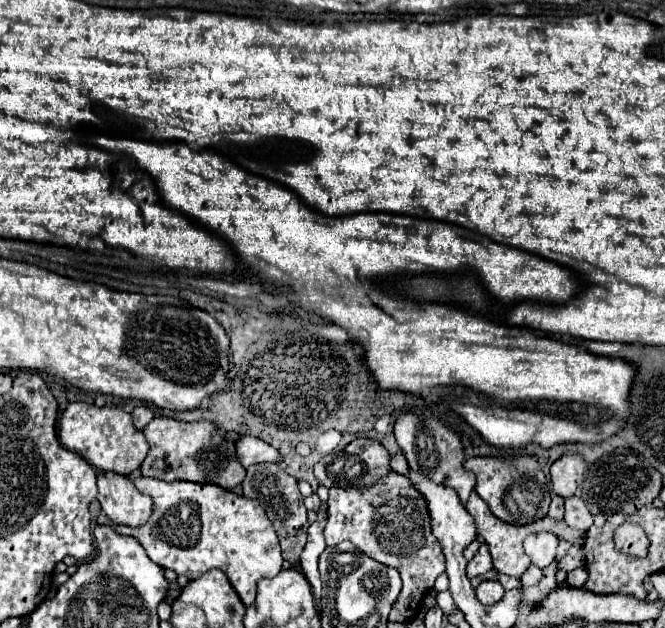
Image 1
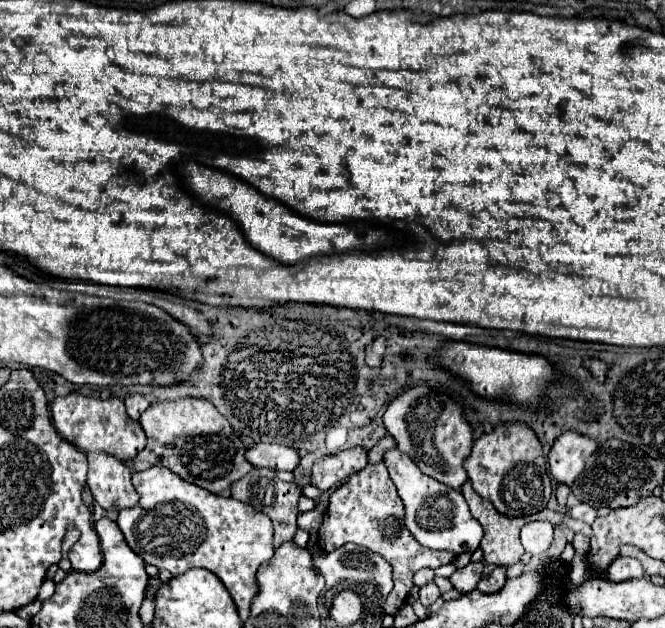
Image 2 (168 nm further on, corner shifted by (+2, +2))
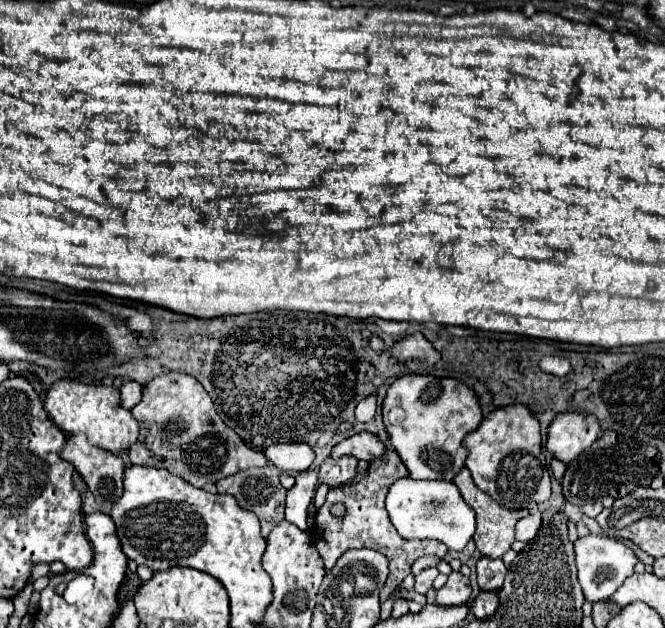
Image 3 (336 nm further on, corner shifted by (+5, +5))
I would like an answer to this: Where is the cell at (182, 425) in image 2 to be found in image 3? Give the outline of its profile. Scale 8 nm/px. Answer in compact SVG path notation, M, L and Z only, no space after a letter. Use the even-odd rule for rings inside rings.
M183 373L155 377L143 387L143 399L131 413L141 427L137 443L129 447L133 465L163 467L193 487L205 487L239 471L267 465L261 451L247 447L243 439L223 423L213 409L211 397L195 377Z

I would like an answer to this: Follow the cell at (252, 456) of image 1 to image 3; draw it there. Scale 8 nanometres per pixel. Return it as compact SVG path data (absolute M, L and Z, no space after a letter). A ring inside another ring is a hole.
M277 443L269 445L263 453L275 467L279 467L285 473L307 471L315 459L313 449L305 443Z

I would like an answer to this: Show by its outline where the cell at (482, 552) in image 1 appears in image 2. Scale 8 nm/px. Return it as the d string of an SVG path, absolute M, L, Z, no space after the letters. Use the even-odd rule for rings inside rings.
M470 562L468 566L456 570L450 576L450 582L460 594L468 594L476 590L476 584L480 582L480 578L482 578L482 562Z

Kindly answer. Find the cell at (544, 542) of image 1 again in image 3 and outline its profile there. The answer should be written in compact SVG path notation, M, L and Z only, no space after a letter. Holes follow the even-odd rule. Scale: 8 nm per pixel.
M533 511L527 517L523 517L523 519L517 521L517 527L515 527L517 541L529 543L537 535L539 529L541 529L541 513L539 511Z

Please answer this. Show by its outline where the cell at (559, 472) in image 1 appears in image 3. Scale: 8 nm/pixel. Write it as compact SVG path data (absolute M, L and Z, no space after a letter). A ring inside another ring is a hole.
M561 413L547 431L547 451L569 465L597 441L599 433L601 429L595 415Z

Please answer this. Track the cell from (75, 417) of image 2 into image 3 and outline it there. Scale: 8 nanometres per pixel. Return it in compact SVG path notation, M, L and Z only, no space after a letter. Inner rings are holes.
M61 379L51 385L45 397L45 409L53 423L67 435L85 435L93 445L115 455L127 451L139 437L139 425L131 411L123 409L119 403L119 391L115 387L103 385L83 385L77 381Z

